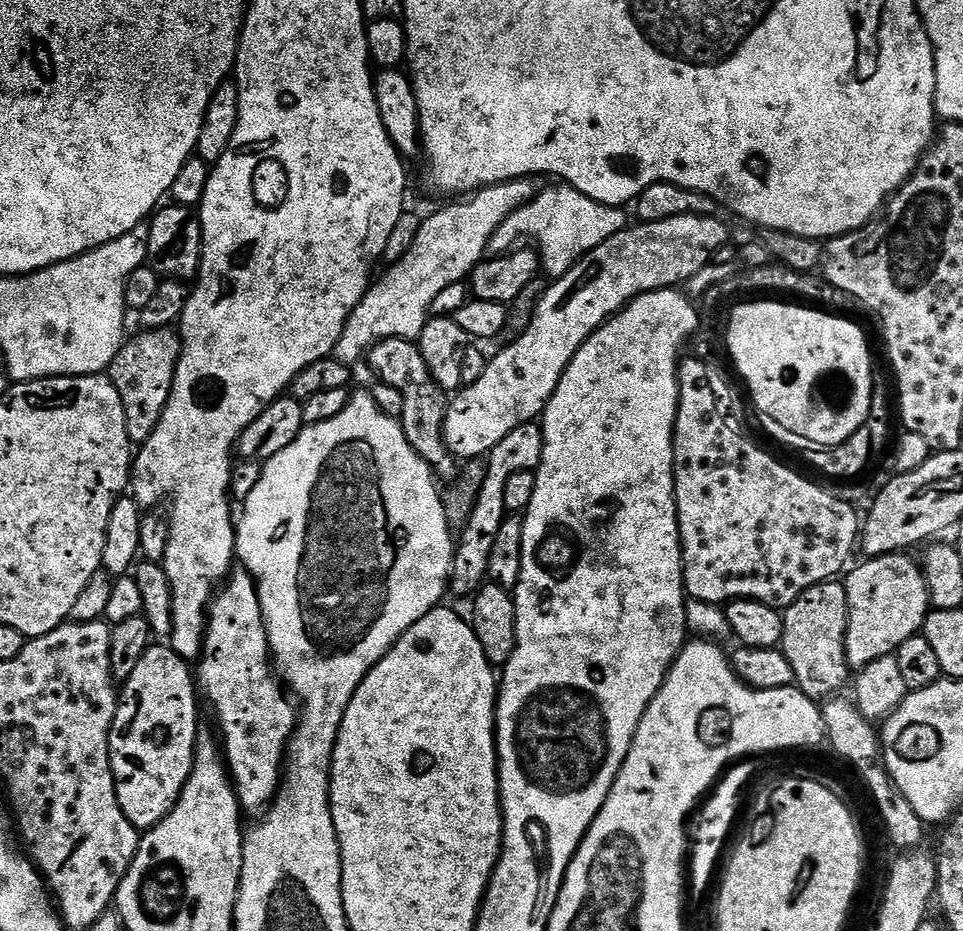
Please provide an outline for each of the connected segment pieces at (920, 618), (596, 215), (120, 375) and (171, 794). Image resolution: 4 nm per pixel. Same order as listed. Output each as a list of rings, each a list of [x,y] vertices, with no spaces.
[[[904,552],[873,556],[843,577],[848,603],[846,658],[849,669],[859,670],[870,662],[878,662],[878,658],[895,654],[906,638],[917,635],[923,629],[930,611],[928,587],[923,567],[908,556],[911,555]]]
[[[571,185],[559,187],[545,187],[538,198],[532,199],[526,206],[520,207],[506,218],[487,244],[485,255],[490,258],[507,255],[519,245],[520,236],[533,237],[540,254],[541,269],[547,277],[560,279],[586,253],[596,249],[614,234],[623,232],[628,226],[625,209],[594,202]]]
[[[150,328],[137,331],[137,336],[125,339],[121,344],[114,362],[106,373],[112,385],[122,398],[122,410],[126,414],[126,430],[133,445],[139,446],[154,434],[154,426],[166,410],[170,390],[174,386],[174,374],[180,361],[179,331],[172,328]]]
[[[153,643],[142,654],[134,674],[123,681],[118,692],[118,703],[114,722],[110,730],[110,762],[112,773],[116,779],[118,806],[122,806],[122,814],[137,830],[153,828],[178,802],[186,782],[190,778],[190,770],[196,753],[196,700],[198,704],[198,684],[189,661],[177,654],[170,646]]]

